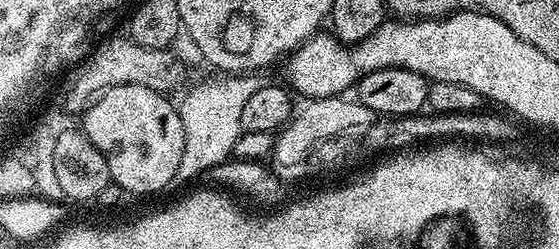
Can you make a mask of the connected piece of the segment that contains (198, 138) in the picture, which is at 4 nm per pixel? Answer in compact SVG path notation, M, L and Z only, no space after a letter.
M260 74L229 75L215 77L213 81L205 81L195 86L179 101L178 109L182 129L185 132L185 149L178 166L176 178L182 182L206 174L213 165L230 158L233 147L242 134L241 116L245 104L253 93L265 86Z

